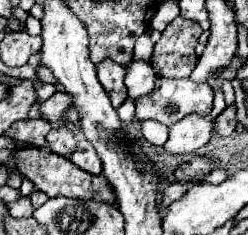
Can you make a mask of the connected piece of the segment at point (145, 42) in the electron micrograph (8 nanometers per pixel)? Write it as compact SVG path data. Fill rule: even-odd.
M144 33L138 37L136 41L136 47L134 47L134 55L132 55L132 61L150 61L152 57L152 41L150 41L150 35Z

